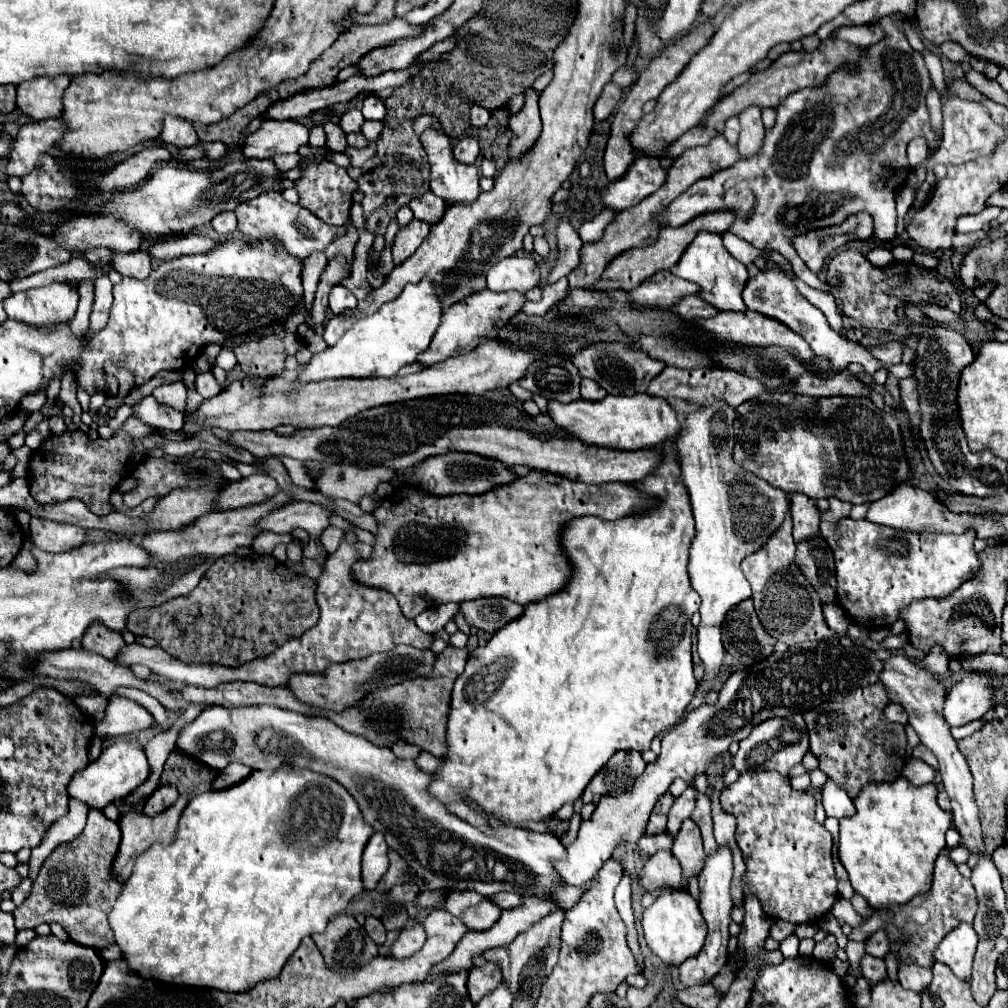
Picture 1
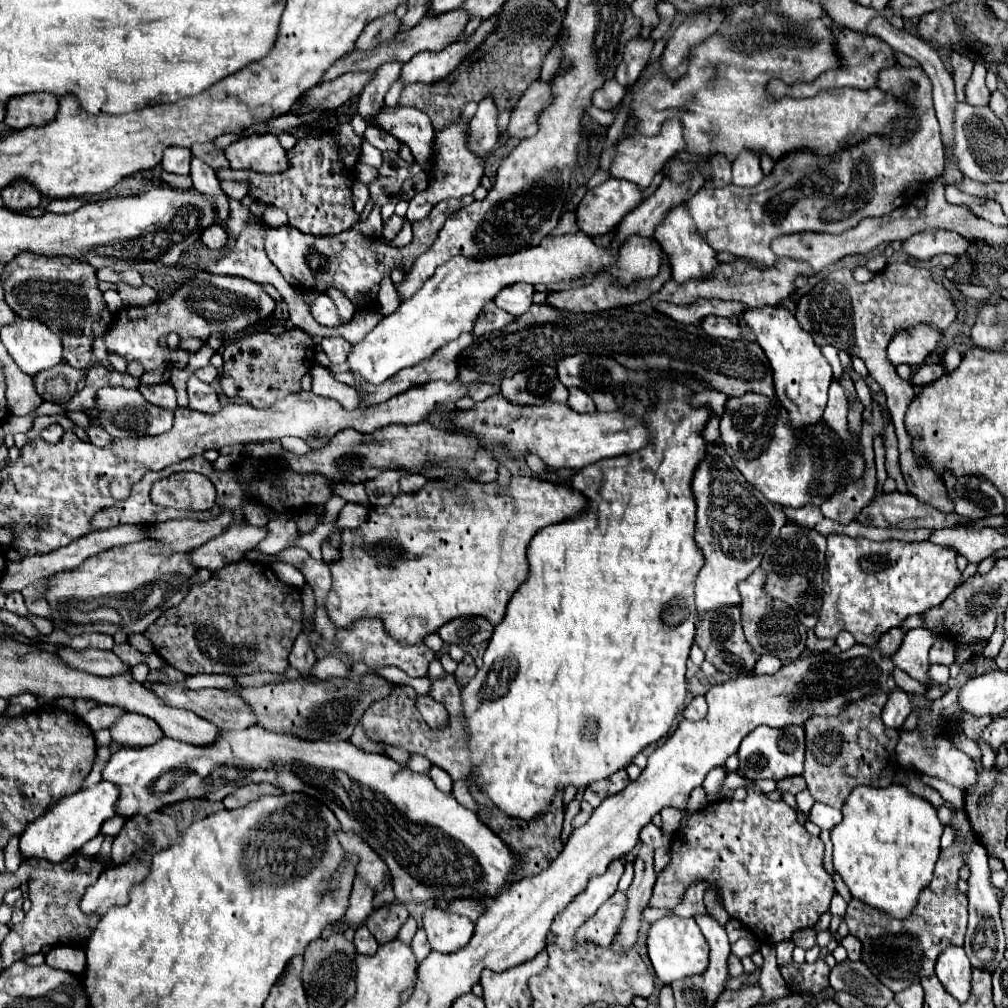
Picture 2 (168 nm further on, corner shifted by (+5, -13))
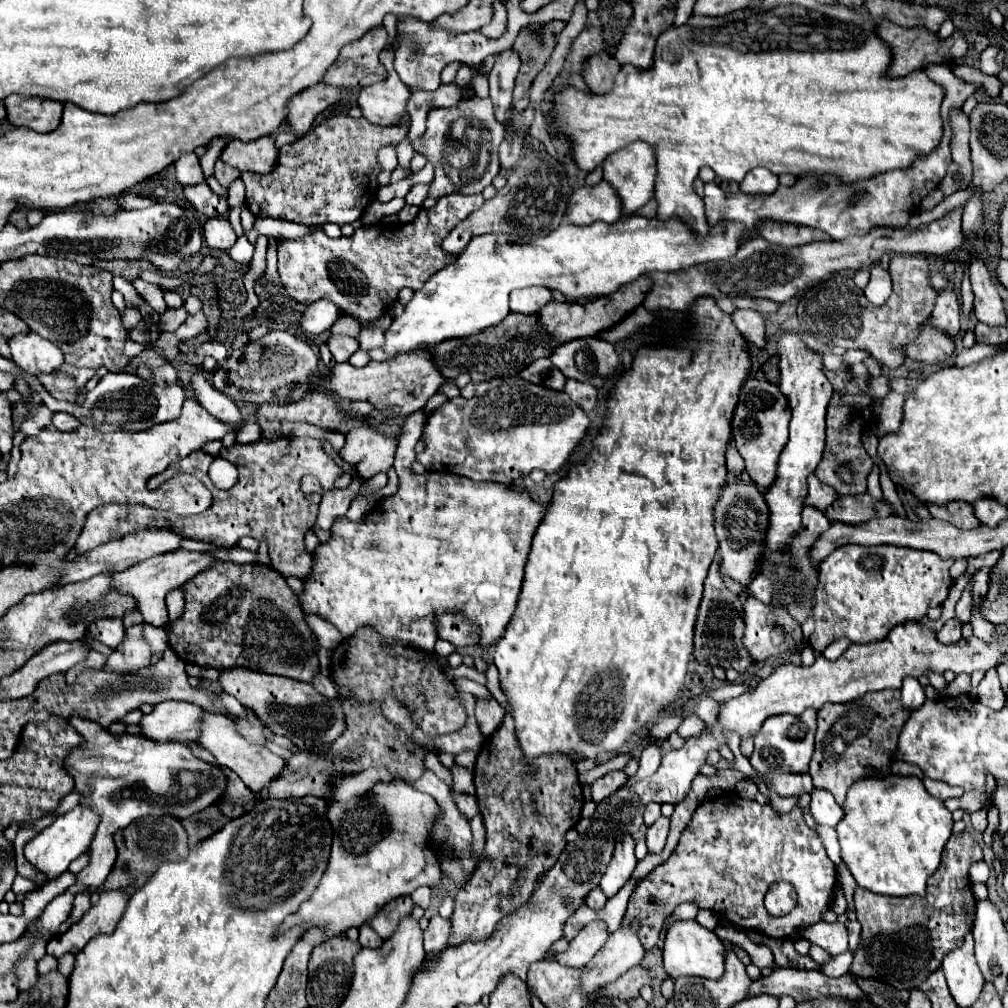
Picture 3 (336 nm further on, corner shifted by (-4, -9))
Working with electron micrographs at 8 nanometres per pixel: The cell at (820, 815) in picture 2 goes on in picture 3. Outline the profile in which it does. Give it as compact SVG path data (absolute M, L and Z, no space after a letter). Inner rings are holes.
M814 789L812 791L812 801L810 801L810 811L816 819L816 823L836 827L840 819L844 817L844 809L834 801L834 797L824 791L824 789Z

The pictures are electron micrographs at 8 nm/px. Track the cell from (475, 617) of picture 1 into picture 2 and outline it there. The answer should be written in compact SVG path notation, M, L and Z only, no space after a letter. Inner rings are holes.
M459 617L445 623L439 629L439 637L443 643L457 645L477 645L489 641L493 635L493 625L485 617Z

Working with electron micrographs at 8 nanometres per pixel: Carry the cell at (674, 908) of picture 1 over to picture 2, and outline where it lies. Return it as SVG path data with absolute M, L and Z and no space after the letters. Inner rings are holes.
M673 915L673 917L663 917L663 919L655 921L649 931L647 949L649 949L653 969L663 983L673 983L683 977L699 975L707 969L709 945L705 941L699 925L695 923L695 919L683 919L683 917Z

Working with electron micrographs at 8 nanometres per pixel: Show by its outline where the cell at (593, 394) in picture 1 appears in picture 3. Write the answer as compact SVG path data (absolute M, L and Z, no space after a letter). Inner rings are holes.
M568 379L566 387L564 387L564 393L568 393L572 397L572 401L576 401L576 405L580 405L580 409L584 409L586 413L590 413L596 407L598 391L588 383Z

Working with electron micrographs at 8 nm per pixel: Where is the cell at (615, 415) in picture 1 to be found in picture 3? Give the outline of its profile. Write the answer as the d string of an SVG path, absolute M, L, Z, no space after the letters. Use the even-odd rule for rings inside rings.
M520 377L484 381L476 385L476 395L472 399L456 397L446 405L436 409L424 427L422 439L426 441L426 451L416 459L428 471L448 471L454 475L466 475L472 481L496 481L514 483L528 475L532 469L544 469L546 473L558 473L570 461L570 455L580 447L590 431L588 415L562 391L544 389L522 381Z

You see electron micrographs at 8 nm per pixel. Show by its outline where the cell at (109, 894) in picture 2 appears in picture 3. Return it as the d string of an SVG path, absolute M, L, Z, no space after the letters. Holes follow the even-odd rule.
M110 889L98 893L98 901L82 915L82 919L72 925L64 935L48 941L46 953L52 957L62 957L68 951L82 951L84 945L96 933L112 933L116 923L122 919L130 895L120 889Z

